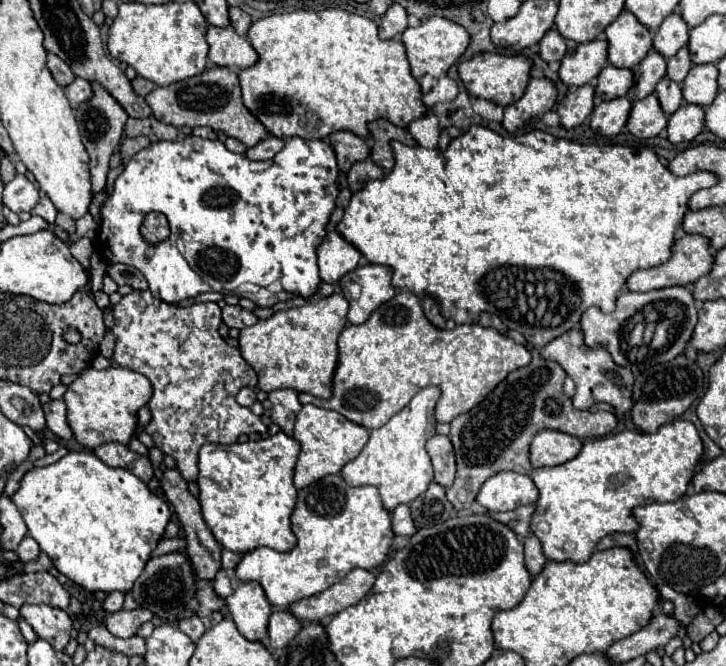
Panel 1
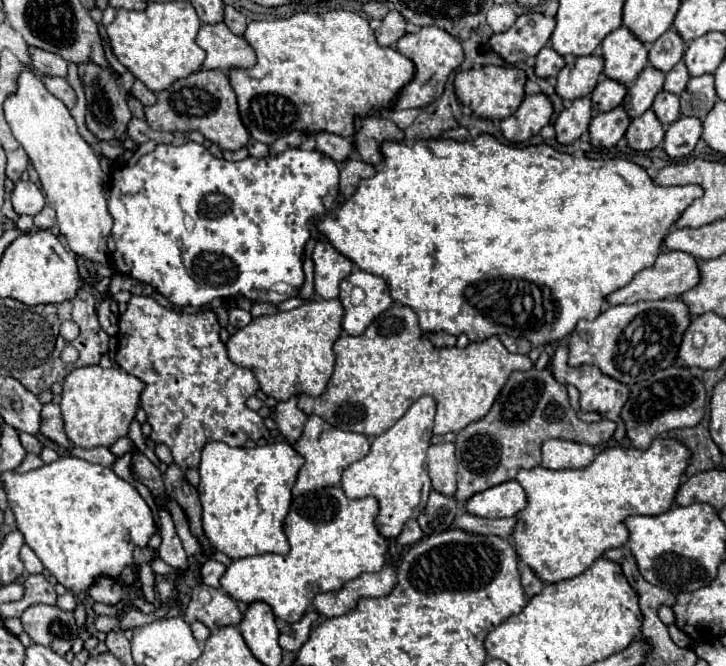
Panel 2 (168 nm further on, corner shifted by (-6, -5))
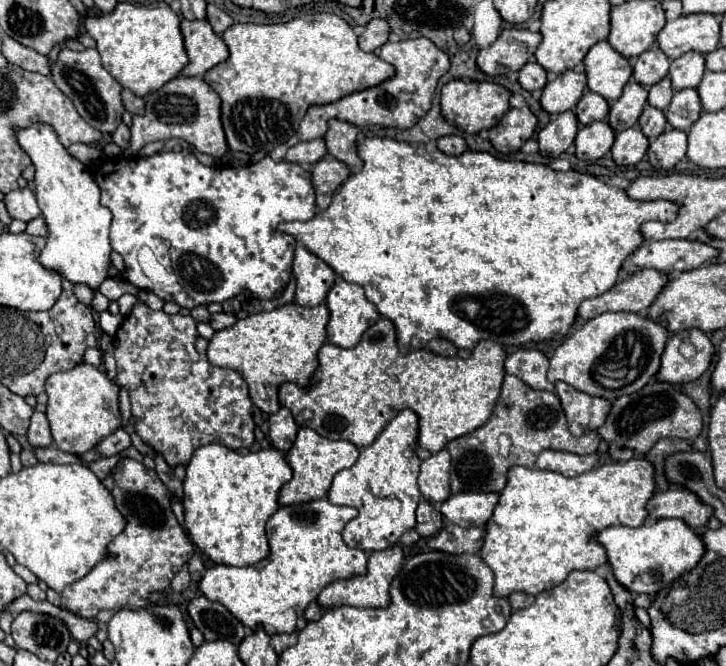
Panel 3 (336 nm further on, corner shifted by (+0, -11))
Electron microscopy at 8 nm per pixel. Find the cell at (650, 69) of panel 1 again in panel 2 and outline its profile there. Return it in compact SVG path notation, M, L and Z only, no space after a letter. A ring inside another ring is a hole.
M648 65L640 75L638 79L630 85L628 89L628 115L634 119L634 117L640 117L644 111L648 111L654 103L654 97L662 91L662 85L664 85L664 73L652 65Z

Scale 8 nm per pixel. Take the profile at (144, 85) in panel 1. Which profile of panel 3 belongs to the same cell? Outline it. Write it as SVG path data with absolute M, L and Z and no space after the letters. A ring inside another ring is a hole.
M124 89L124 91L122 91L122 103L124 103L124 109L130 111L132 115L134 115L134 113L142 115L142 111L144 111L144 101L142 101L140 97L136 97L130 89Z

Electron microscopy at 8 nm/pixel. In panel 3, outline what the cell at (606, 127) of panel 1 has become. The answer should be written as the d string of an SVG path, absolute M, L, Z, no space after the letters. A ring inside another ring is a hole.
M606 121L590 123L578 129L576 135L576 157L584 161L596 161L604 157L614 143L614 133Z

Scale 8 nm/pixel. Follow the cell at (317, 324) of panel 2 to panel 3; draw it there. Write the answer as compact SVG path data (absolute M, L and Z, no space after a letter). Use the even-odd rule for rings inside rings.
M288 303L274 311L254 313L216 331L208 341L206 357L212 365L238 371L248 383L252 403L270 415L278 411L278 387L282 383L294 381L300 387L310 383L310 377L318 367L318 349L326 341L328 319L330 313L324 303L318 307L298 307L296 303Z

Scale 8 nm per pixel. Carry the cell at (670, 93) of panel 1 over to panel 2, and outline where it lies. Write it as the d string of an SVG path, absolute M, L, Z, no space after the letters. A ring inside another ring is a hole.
M660 91L654 99L654 105L652 105L656 117L664 123L664 125L670 125L672 121L676 121L680 117L680 99L678 95L674 93L668 93L668 91Z

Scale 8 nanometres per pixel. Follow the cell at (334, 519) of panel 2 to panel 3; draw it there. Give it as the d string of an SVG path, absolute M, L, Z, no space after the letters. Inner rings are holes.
M328 499L310 501L308 505L298 507L280 507L266 523L270 555L252 567L216 565L206 569L200 579L202 595L208 597L210 601L222 603L236 619L240 619L250 629L258 629L258 625L262 625L268 635L292 633L296 629L296 619L302 617L308 603L316 601L318 593L328 583L366 573L366 559L368 559L366 553L360 549L348 549L342 541L342 527L356 515L358 511L354 511L354 507L332 505Z

